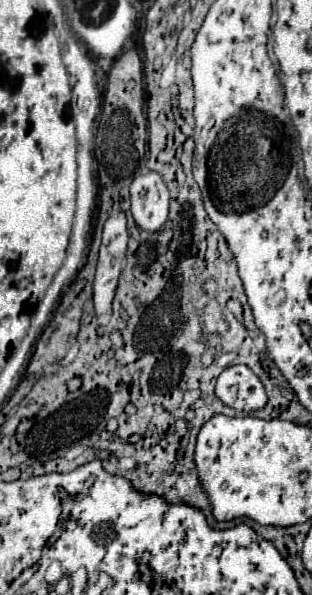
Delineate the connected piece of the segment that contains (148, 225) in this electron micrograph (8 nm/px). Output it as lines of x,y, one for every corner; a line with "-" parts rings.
145,167
137,172
135,177
137,179
131,183
129,188
130,212
135,223
141,229
145,229
149,233
155,233
167,221
170,202
167,185
165,185
165,181
159,173

